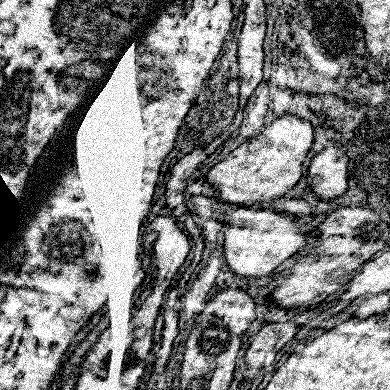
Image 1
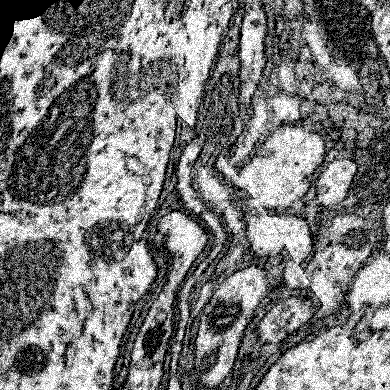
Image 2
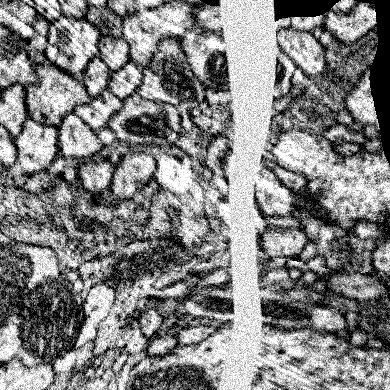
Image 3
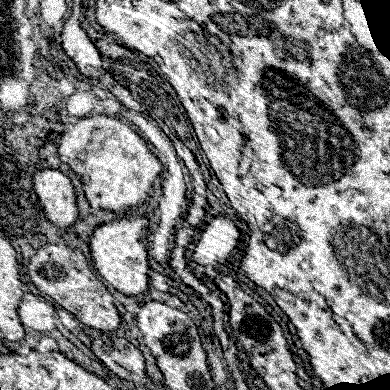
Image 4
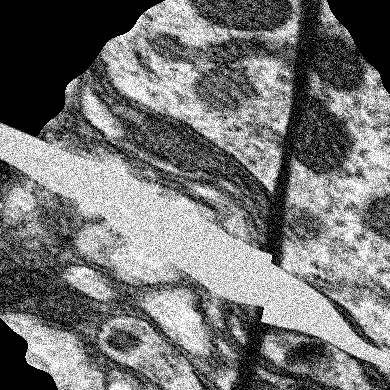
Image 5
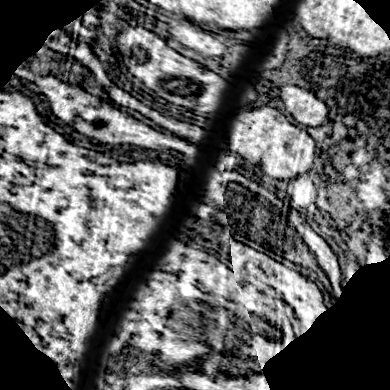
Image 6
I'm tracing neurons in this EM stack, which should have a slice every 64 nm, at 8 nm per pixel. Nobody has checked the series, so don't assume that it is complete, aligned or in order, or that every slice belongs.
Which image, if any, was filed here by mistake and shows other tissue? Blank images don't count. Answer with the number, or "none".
3

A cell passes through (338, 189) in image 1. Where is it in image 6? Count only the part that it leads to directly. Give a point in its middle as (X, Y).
(307, 110)

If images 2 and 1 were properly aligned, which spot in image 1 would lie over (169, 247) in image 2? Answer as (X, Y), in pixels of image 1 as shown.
(159, 247)

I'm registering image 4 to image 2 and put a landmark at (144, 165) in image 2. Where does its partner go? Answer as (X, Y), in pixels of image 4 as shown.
(234, 168)

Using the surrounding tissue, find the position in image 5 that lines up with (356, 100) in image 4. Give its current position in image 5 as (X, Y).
(332, 81)

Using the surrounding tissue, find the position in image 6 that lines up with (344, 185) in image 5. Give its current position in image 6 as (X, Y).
(92, 268)

